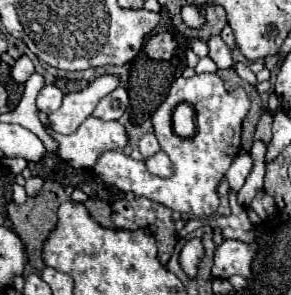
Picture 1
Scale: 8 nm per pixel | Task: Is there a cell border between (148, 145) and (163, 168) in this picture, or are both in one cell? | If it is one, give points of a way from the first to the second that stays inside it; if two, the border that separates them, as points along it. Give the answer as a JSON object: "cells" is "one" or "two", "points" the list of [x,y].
{"cells":"two","points":[[144,159],[147,159],[149,158],[149,156],[153,156],[153,154],[157,154],[157,152],[160,151]]}

